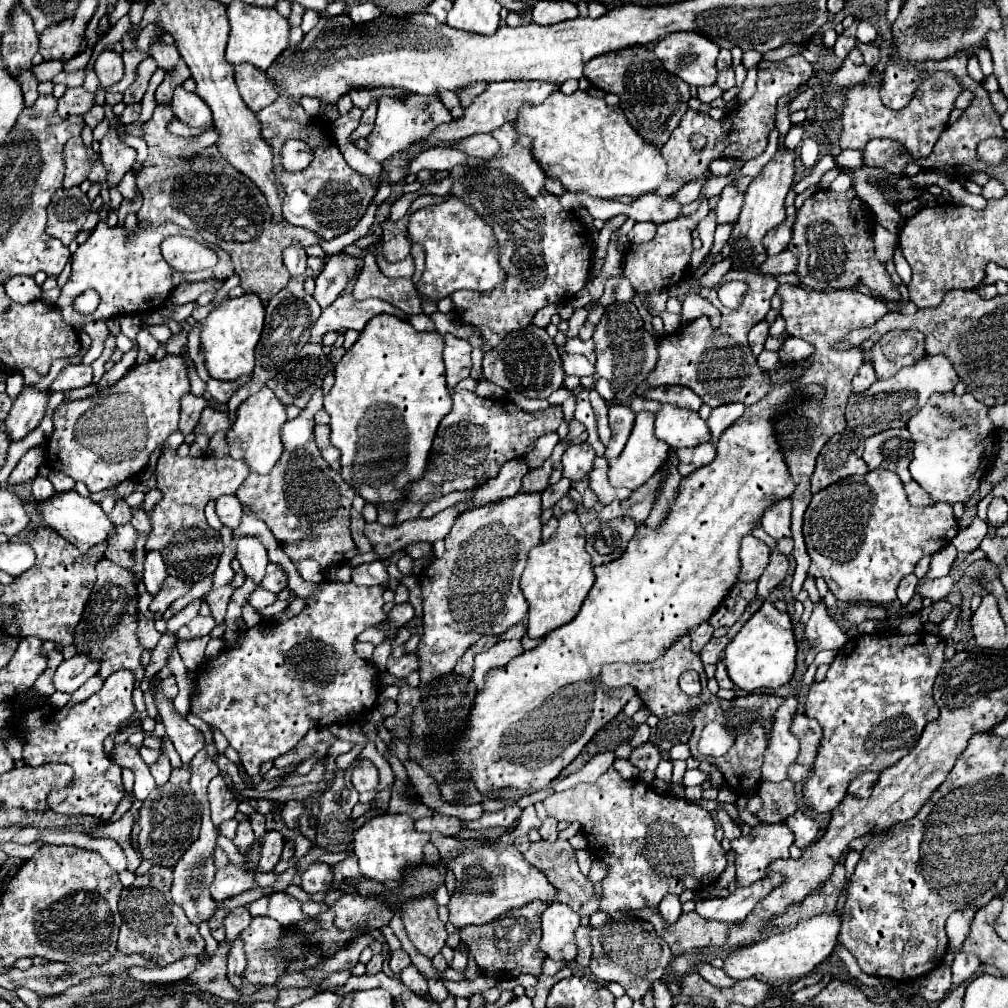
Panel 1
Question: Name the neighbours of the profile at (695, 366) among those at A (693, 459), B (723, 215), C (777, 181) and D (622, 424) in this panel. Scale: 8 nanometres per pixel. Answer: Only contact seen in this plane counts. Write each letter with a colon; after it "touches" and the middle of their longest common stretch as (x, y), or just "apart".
A: apart
B: apart
C: touches (742, 269)
D: apart

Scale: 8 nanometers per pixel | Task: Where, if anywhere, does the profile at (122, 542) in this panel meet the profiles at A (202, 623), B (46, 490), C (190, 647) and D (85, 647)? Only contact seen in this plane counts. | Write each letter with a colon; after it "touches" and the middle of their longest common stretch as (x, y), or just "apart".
A: apart
B: apart
C: apart
D: touches (115, 563)

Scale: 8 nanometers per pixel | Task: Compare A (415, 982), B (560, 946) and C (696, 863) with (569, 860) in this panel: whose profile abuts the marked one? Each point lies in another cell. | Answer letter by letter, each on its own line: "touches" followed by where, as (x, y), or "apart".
A: apart
B: touches (568, 907)
C: touches (599, 902)

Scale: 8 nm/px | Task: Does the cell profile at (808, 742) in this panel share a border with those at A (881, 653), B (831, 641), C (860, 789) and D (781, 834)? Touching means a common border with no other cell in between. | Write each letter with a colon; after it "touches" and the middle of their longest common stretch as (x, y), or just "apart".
A: touches (821, 736)
B: apart
C: apart
D: apart

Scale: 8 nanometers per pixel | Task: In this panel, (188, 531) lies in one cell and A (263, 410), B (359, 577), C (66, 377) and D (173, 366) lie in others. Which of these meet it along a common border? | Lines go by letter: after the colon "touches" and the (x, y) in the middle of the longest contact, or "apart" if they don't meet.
A: touches (241, 459)
B: apart
C: apart
D: touches (168, 437)

